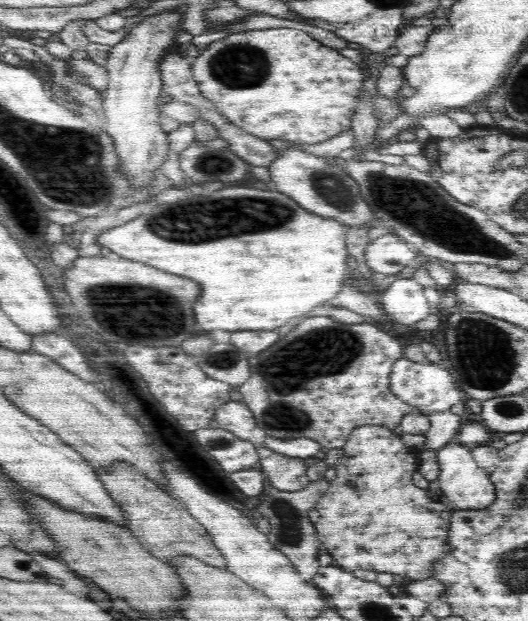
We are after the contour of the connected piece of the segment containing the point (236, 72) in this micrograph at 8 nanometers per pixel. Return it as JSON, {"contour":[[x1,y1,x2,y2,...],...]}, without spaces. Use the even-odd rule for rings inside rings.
{"contour":[[298,27,258,29,218,39,200,50,191,68,201,94,234,125,264,140,302,144,320,143,351,129,351,117,367,80,358,64]]}

